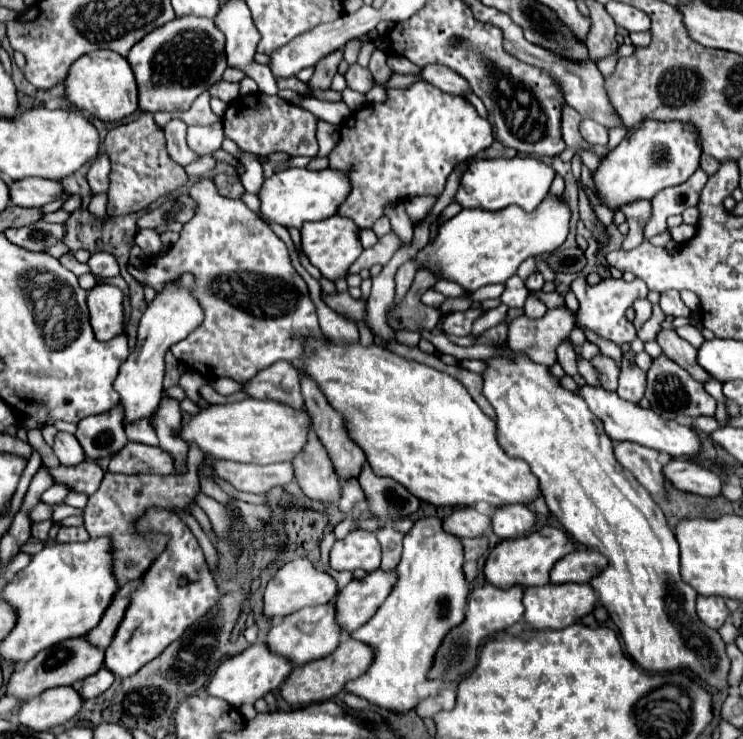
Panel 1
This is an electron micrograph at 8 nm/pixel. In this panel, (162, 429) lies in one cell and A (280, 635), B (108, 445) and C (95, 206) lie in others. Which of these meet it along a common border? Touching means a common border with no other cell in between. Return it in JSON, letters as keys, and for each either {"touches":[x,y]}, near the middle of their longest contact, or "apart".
{"A":"apart","B":"apart","C":"apart"}

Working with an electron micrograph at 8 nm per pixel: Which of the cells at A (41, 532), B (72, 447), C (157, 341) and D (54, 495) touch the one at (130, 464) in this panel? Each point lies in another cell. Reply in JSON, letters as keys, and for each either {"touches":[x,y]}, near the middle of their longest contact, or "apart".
{"A":"apart","B":"apart","C":"apart","D":"apart"}

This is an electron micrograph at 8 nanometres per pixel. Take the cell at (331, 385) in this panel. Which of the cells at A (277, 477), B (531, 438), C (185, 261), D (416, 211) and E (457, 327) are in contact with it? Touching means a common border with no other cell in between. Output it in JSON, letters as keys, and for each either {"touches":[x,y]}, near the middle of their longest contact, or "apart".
{"A":"apart","B":{"touches":[517,458]},"C":{"touches":[304,342]},"D":"apart","E":"apart"}

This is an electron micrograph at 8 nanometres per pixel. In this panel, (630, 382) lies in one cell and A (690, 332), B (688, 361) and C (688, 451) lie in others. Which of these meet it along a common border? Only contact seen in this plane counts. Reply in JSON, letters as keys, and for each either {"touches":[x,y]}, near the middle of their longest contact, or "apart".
{"A":"apart","B":"apart","C":{"touches":[625,399]}}

